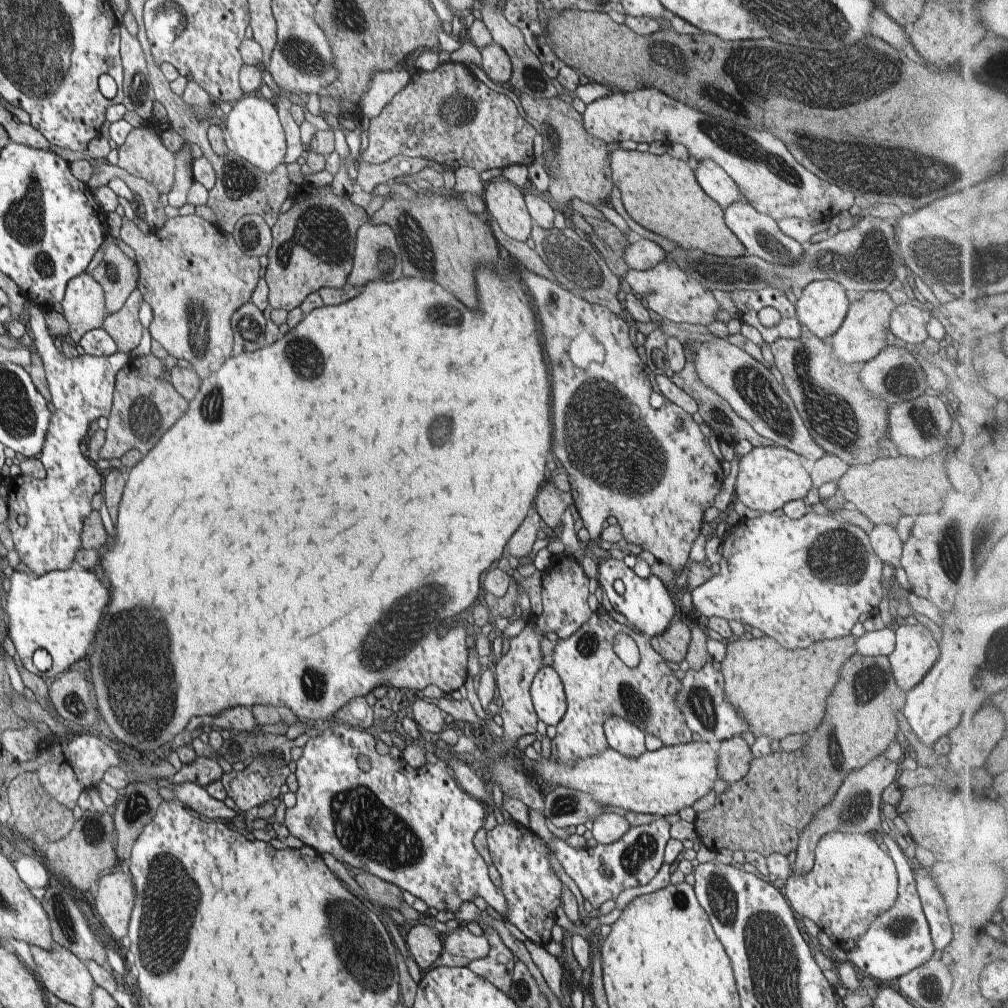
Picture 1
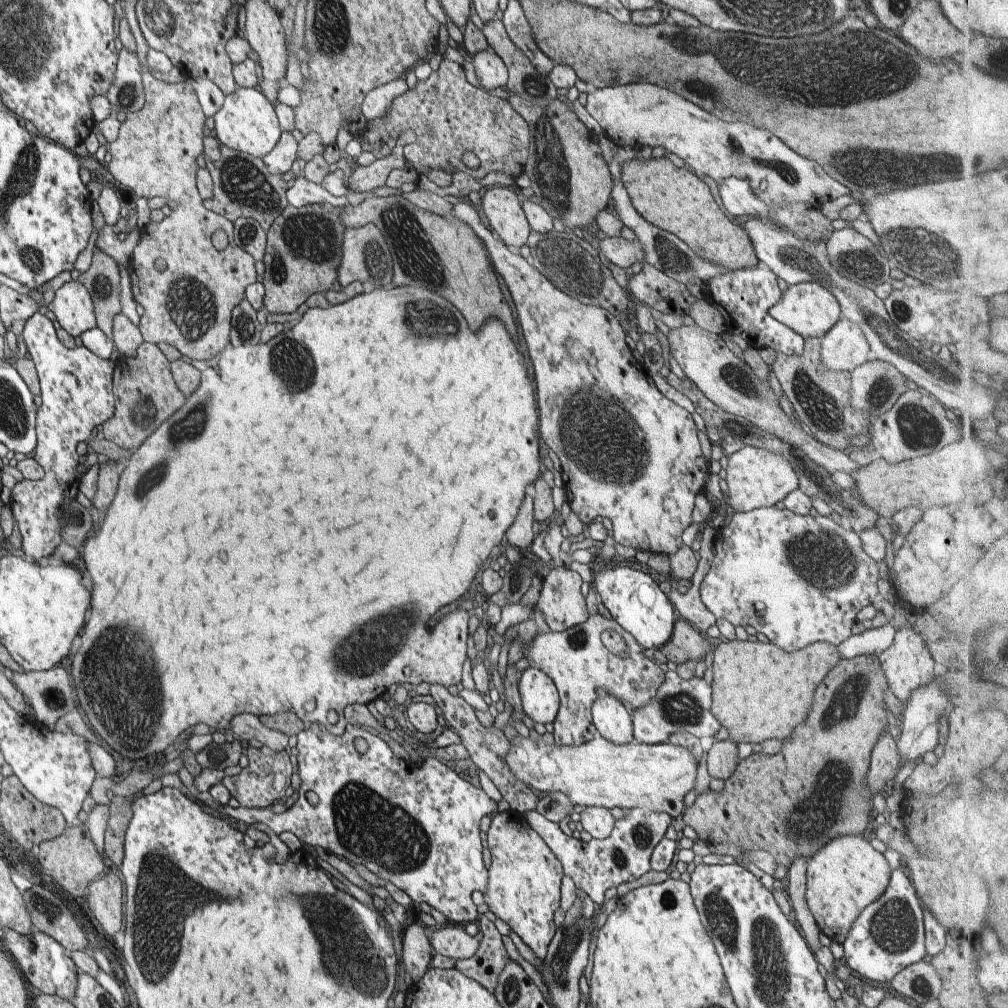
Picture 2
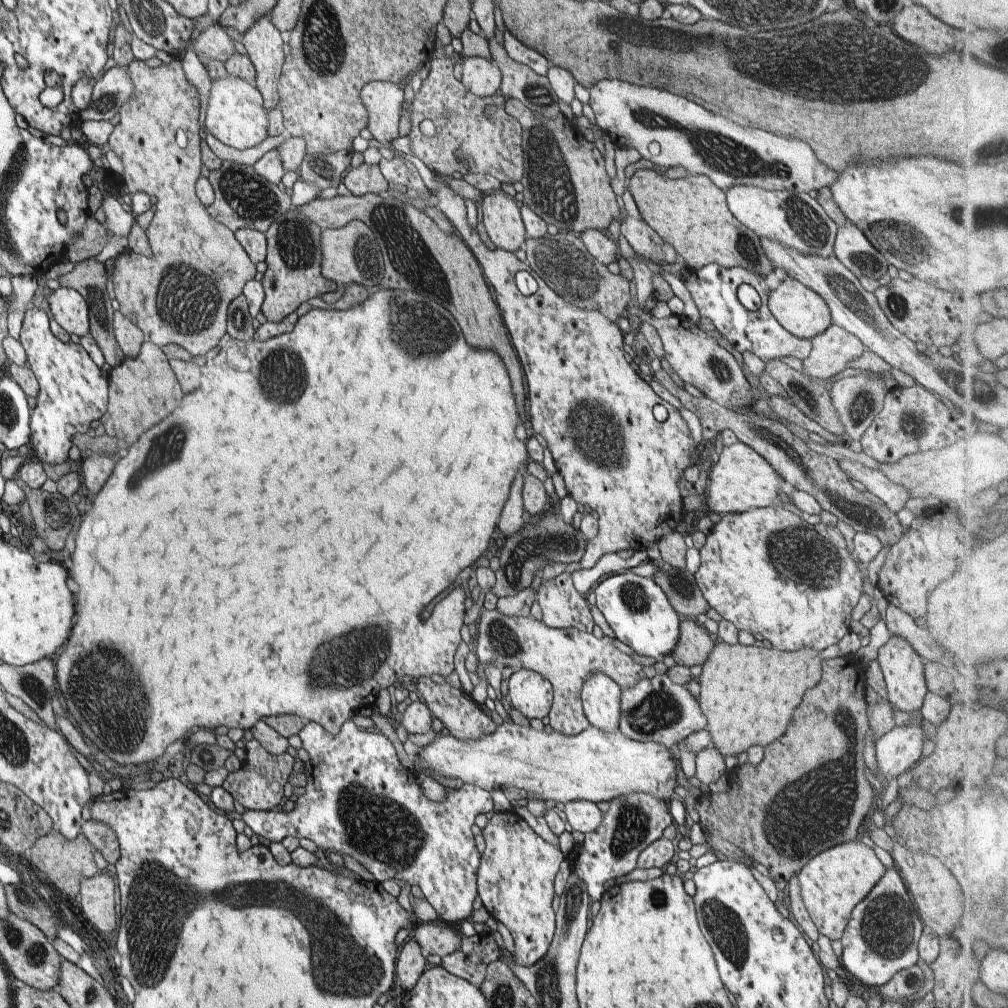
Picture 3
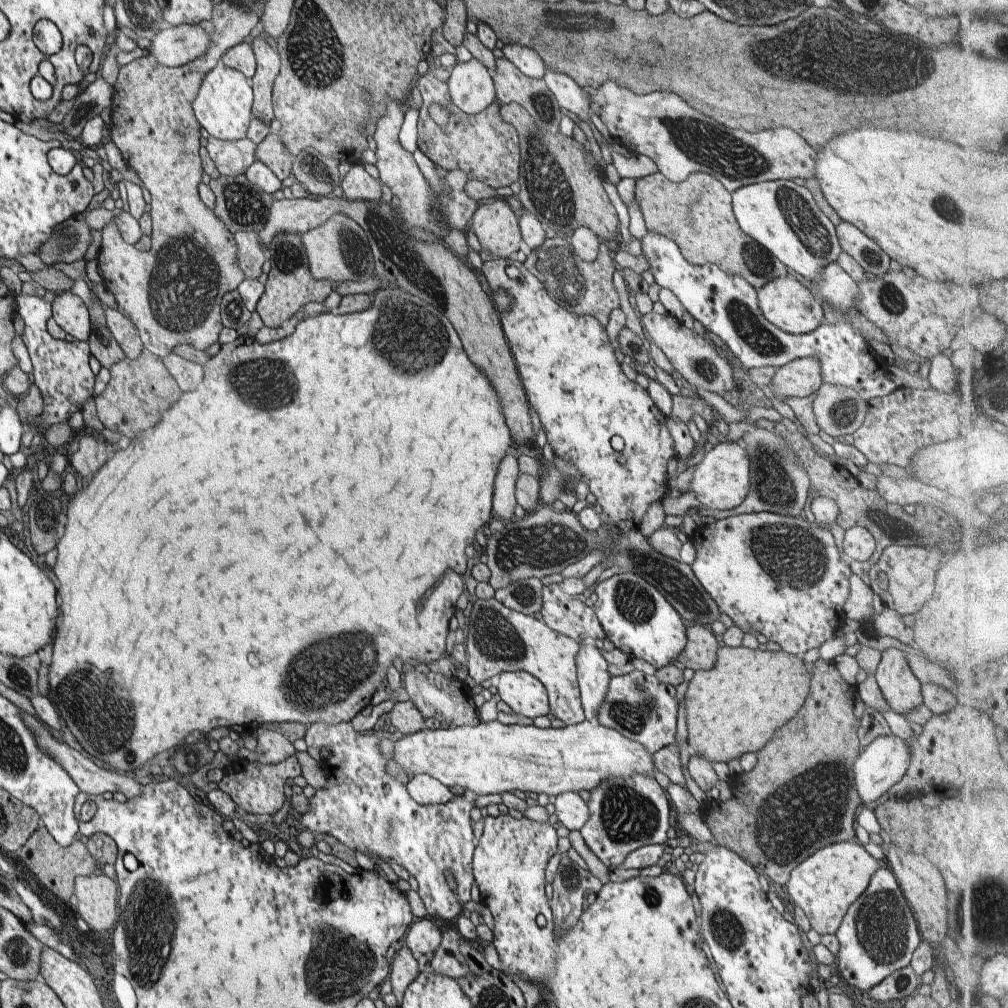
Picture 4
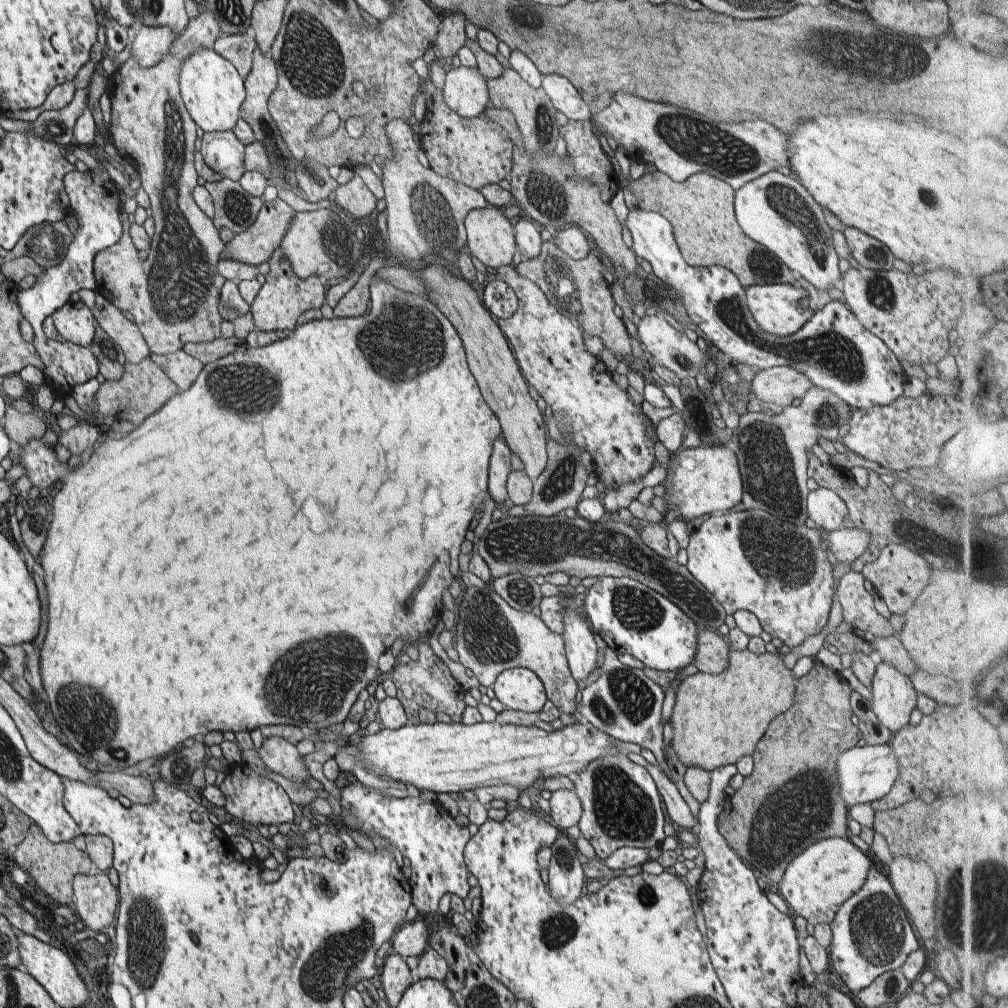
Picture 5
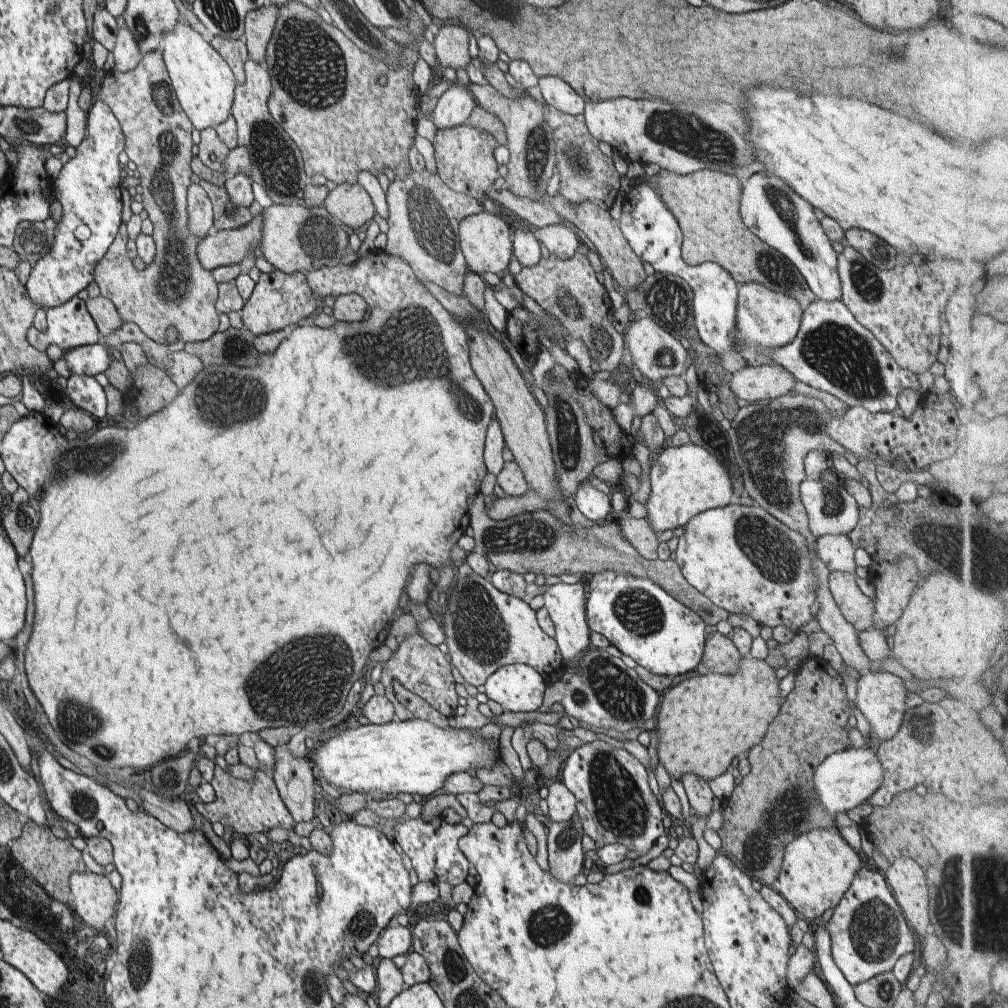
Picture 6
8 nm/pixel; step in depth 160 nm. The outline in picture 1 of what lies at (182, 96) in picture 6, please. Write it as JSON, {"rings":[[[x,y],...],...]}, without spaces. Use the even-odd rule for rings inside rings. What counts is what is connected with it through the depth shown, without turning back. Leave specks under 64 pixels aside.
{"rings":[[[258,93],[244,96],[232,105],[232,111],[224,116],[223,137],[230,152],[245,158],[263,173],[273,173],[280,163],[285,163],[287,142],[282,123],[274,101],[261,97]]]}

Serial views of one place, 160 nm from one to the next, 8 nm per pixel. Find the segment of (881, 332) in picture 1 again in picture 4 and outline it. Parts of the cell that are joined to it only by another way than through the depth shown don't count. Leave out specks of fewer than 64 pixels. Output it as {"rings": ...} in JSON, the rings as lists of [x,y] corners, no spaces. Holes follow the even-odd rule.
{"rings":[[[800,357],[779,367],[770,384],[780,401],[788,397],[810,397],[823,383],[818,358]]]}

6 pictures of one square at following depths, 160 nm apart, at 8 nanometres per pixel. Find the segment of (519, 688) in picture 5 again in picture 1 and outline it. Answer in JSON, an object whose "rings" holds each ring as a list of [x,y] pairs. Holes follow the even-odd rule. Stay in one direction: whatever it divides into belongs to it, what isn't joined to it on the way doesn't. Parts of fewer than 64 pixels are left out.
{"rings":[[[544,665],[536,673],[531,697],[538,718],[544,724],[556,726],[567,711],[565,688],[554,667]]]}

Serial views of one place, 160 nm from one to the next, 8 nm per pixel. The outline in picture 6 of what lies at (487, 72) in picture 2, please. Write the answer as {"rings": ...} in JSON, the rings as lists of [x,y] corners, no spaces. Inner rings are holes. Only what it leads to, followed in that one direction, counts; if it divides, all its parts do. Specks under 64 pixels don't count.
{"rings":[[[459,79],[453,83],[448,82],[447,89],[442,93],[436,102],[436,108],[430,119],[437,130],[456,128],[467,123],[474,106],[477,102],[469,86],[464,85]]]}

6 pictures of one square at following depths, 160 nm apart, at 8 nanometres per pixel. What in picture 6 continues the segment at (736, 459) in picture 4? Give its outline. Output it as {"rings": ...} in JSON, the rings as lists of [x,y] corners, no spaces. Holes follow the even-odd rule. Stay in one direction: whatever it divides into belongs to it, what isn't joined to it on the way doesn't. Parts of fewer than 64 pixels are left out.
{"rings":[[[667,443],[652,462],[650,484],[651,493],[644,506],[648,514],[646,520],[656,534],[685,526],[692,516],[704,510],[724,508],[737,498],[724,464],[708,450],[693,443],[683,446]]]}

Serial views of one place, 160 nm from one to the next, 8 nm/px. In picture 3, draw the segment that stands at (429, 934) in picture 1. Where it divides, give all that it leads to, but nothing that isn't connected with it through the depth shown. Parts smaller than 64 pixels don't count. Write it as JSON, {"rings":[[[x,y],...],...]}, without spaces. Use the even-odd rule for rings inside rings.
{"rings":[[[409,937],[400,948],[395,965],[395,975],[402,992],[412,990],[428,966],[418,942]]]}

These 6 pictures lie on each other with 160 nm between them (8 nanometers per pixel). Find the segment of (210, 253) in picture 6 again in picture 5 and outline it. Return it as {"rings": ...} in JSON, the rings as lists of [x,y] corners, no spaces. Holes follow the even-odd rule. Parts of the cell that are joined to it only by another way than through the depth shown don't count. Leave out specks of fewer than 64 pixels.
{"rings":[[[279,197],[271,201],[265,201],[260,212],[257,214],[255,223],[247,230],[234,235],[232,241],[225,245],[221,260],[226,257],[249,264],[259,265],[269,262],[269,258],[278,248],[292,224],[296,212]]]}

